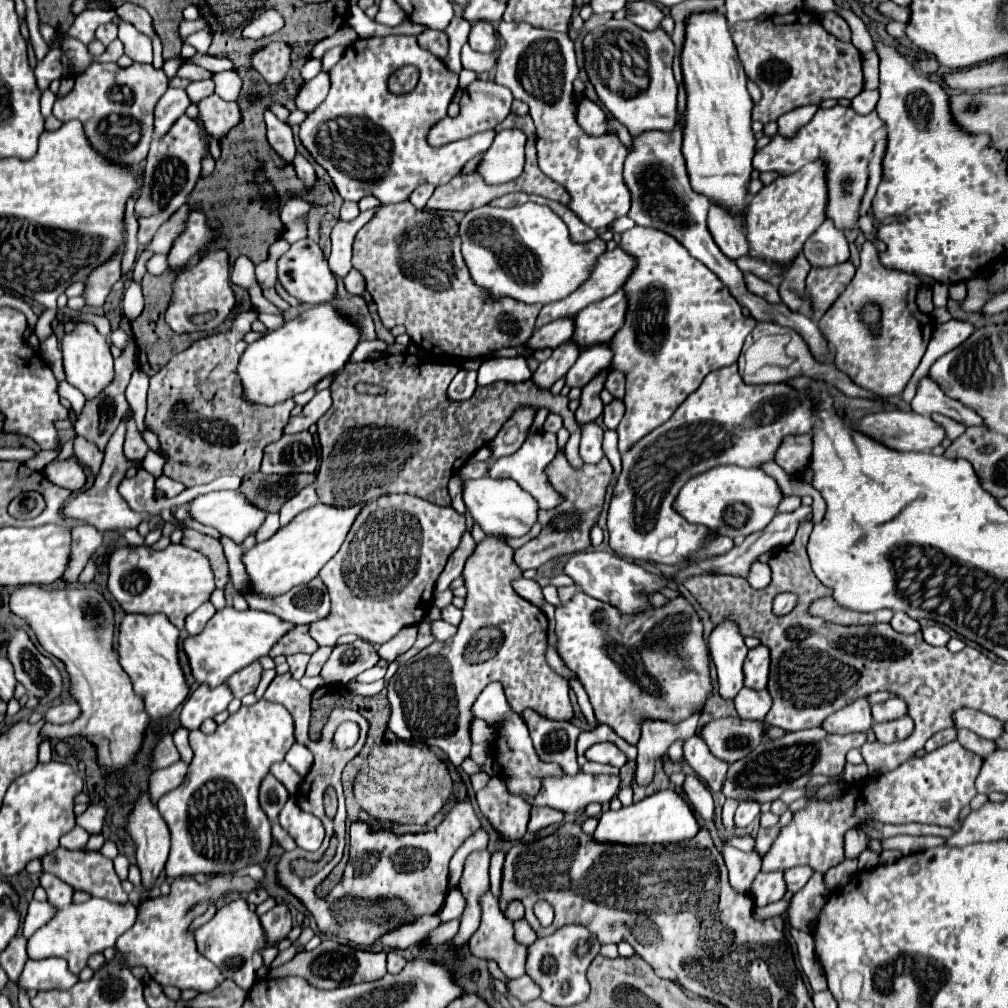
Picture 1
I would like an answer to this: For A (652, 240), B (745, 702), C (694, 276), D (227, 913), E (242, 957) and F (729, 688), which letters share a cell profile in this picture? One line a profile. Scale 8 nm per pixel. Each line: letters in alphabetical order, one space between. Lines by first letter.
A C
B
D E
F

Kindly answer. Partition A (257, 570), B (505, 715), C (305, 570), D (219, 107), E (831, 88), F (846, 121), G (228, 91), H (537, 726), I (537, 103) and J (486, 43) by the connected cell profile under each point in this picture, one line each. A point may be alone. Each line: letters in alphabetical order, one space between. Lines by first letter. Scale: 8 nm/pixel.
A C
B
D
E
F
G
H
I
J

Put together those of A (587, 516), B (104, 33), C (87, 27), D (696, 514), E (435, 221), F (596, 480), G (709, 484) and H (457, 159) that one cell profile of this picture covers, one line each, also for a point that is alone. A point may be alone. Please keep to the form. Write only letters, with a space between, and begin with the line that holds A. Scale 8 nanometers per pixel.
A F
B
C
D G
E
H

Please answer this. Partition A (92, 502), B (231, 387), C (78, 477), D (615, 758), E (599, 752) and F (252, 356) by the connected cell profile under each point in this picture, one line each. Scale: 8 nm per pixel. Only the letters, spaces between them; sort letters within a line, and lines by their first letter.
A
B
C
D E
F

